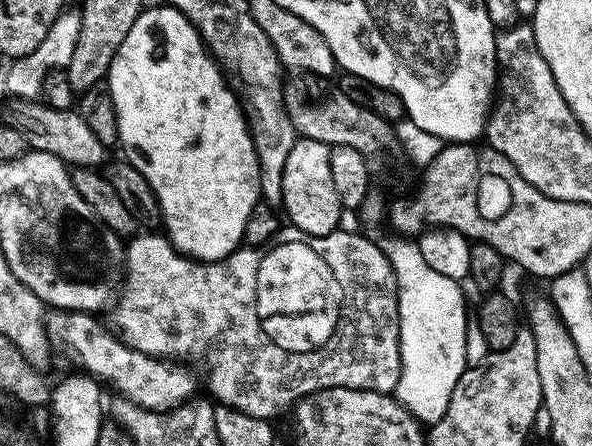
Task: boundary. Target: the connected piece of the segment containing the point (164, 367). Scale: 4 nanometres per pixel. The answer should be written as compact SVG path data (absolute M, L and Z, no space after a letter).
M53 311L47 317L47 332L56 344L58 341L63 348L73 352L74 359L85 368L81 369L86 374L105 385L114 385L121 392L120 396L134 405L141 405L144 409L173 411L194 396L192 393L197 389L197 377L185 366L188 364L140 353L97 317L100 316L89 311Z

